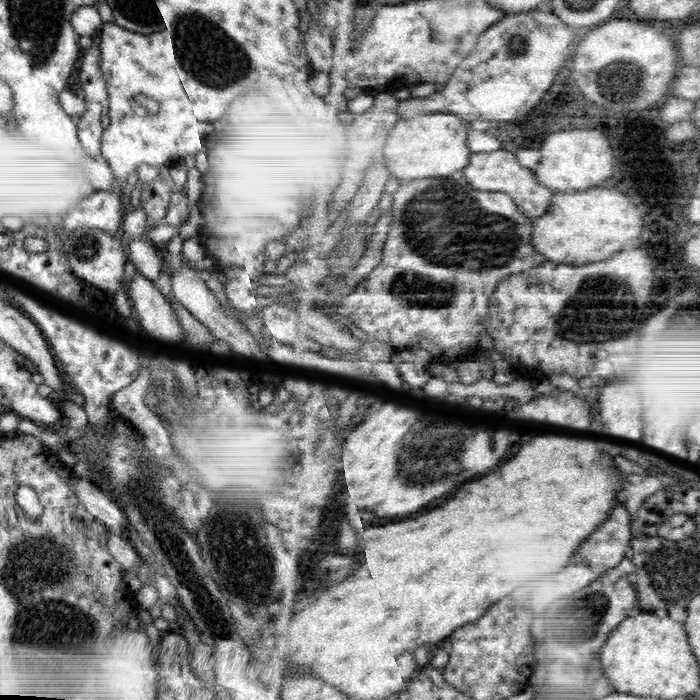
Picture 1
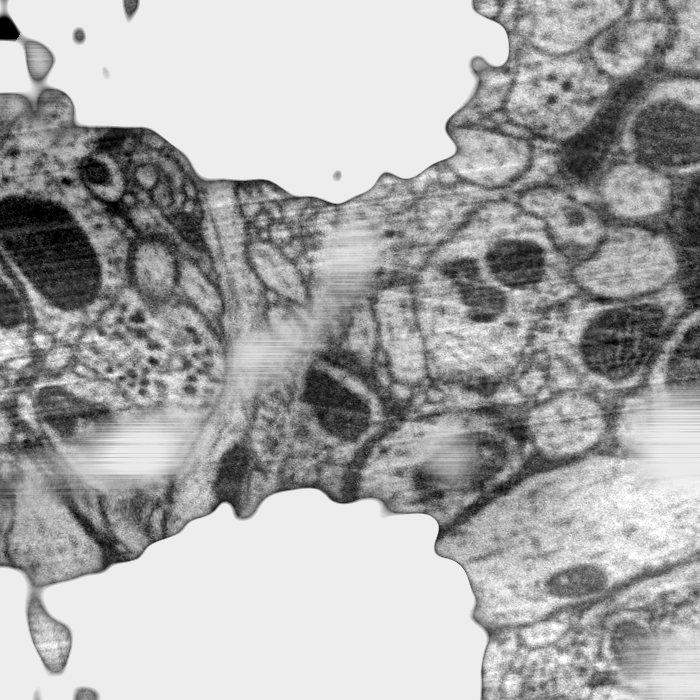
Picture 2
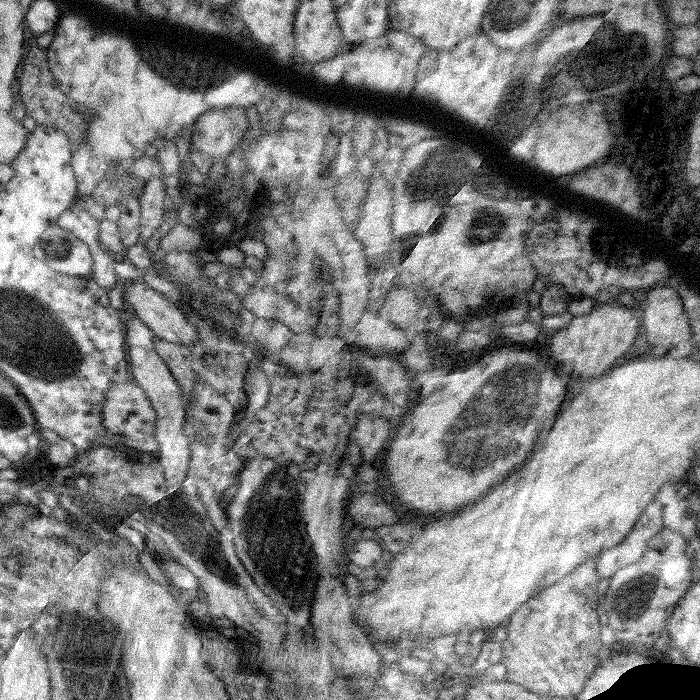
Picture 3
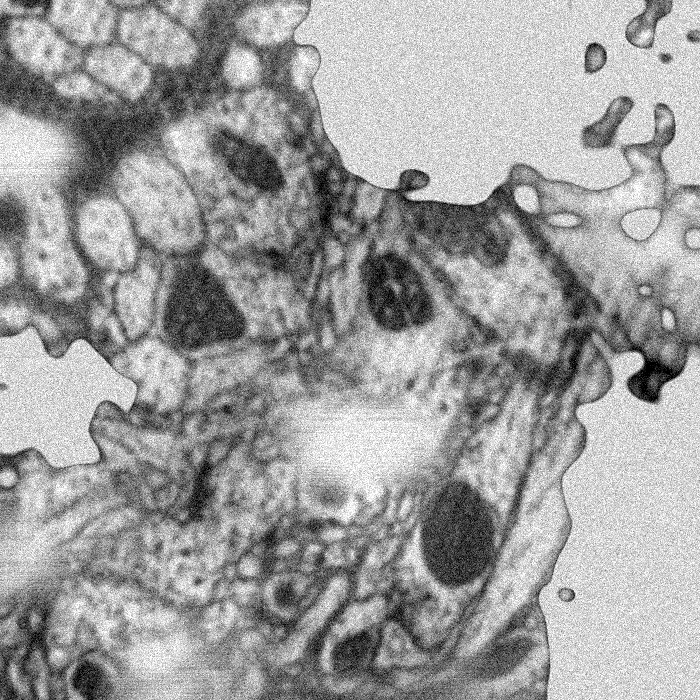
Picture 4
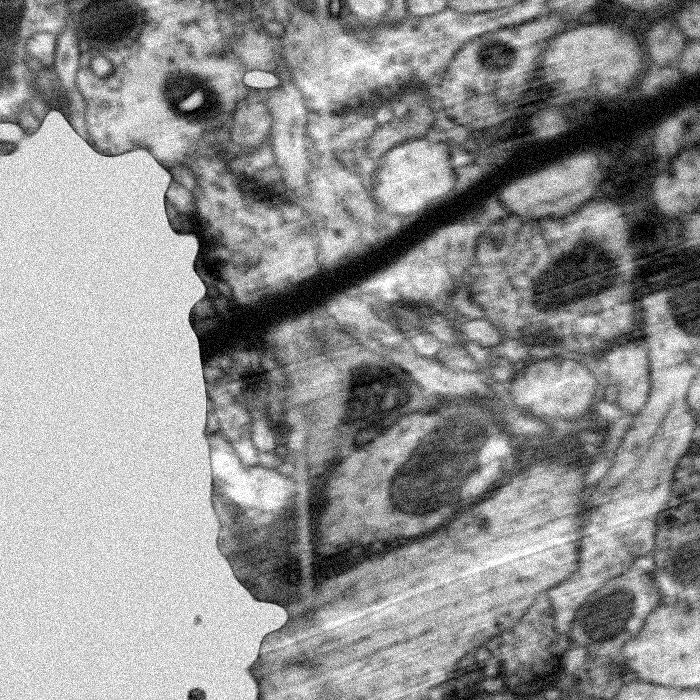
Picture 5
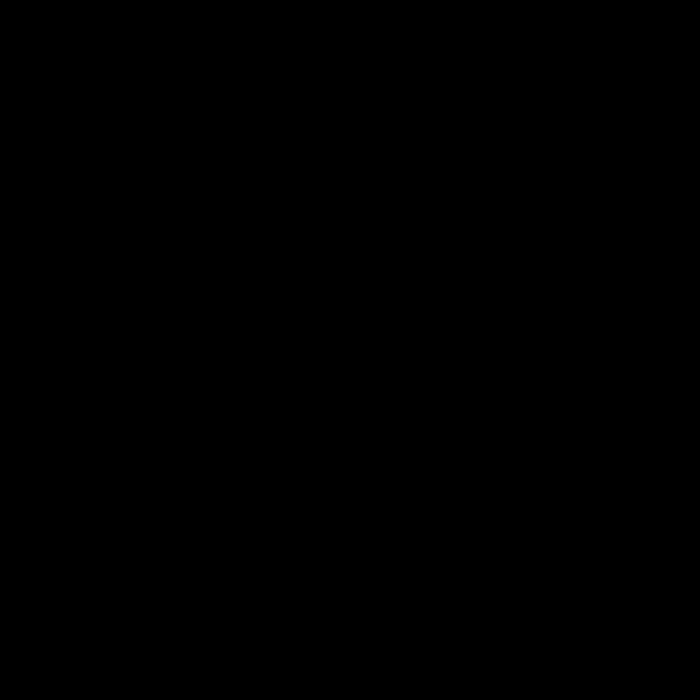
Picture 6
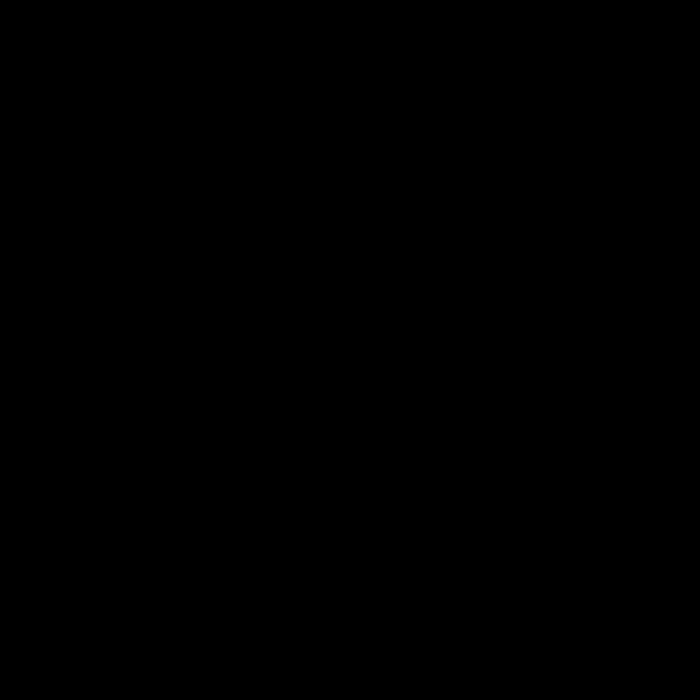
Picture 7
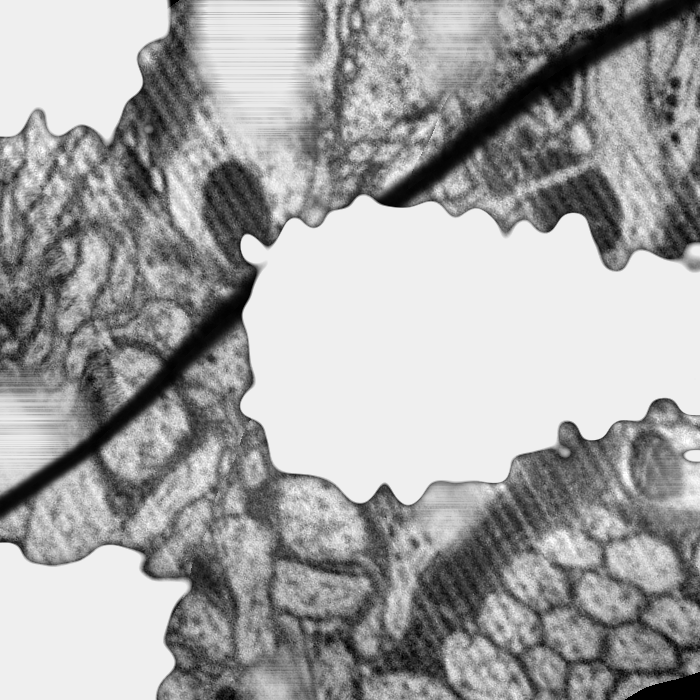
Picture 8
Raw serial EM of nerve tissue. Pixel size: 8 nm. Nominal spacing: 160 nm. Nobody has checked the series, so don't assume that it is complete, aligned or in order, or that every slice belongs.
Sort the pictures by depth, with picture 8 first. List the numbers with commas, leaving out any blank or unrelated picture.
8, 4, 5, 1, 3, 2

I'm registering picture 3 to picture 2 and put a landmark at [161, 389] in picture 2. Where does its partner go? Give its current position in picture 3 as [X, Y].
[171, 440]

